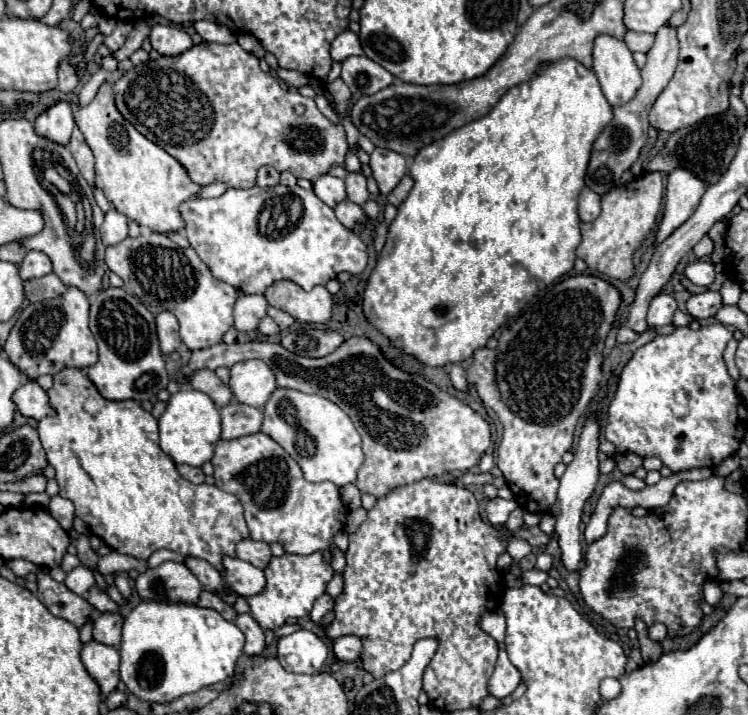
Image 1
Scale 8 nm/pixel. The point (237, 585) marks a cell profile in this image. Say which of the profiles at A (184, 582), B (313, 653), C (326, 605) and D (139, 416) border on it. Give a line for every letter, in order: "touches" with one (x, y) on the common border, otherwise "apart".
A: apart
B: apart
C: apart
D: touches (222, 558)

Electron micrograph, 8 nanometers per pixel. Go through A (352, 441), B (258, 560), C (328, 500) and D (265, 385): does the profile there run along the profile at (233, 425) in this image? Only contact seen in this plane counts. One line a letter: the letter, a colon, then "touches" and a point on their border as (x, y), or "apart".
A: touches (262, 419)
B: apart
C: touches (240, 436)
D: touches (247, 404)

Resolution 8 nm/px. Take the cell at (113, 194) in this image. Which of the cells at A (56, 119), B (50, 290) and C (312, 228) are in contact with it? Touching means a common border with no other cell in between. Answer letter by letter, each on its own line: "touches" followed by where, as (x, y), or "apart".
A: touches (73, 116)
B: apart
C: touches (179, 211)

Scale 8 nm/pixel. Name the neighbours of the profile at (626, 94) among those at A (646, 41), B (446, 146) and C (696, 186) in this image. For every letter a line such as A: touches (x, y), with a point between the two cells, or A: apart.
A: touches (627, 46)
B: touches (601, 89)
C: apart

